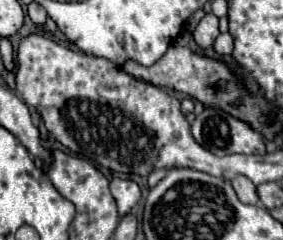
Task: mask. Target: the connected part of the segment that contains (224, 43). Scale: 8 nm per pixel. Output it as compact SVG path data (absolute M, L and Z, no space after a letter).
M229 32L217 36L217 40L215 40L215 50L217 50L219 54L231 54L231 52L233 52L233 38L231 38Z

